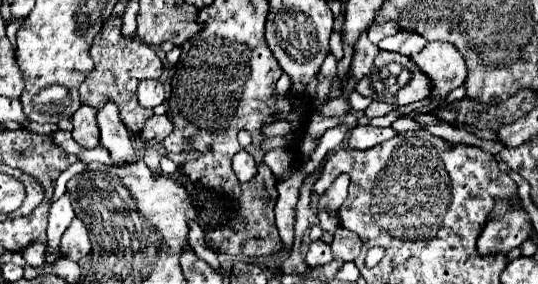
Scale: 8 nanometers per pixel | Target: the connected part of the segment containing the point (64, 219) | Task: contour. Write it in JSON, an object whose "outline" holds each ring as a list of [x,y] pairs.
{"outline":[[[62,195],[56,203],[52,203],[50,207],[50,215],[48,215],[48,229],[46,229],[46,261],[56,261],[60,259],[60,237],[66,231],[66,227],[72,223],[74,219],[74,207],[72,207],[72,199],[66,195]]]}

